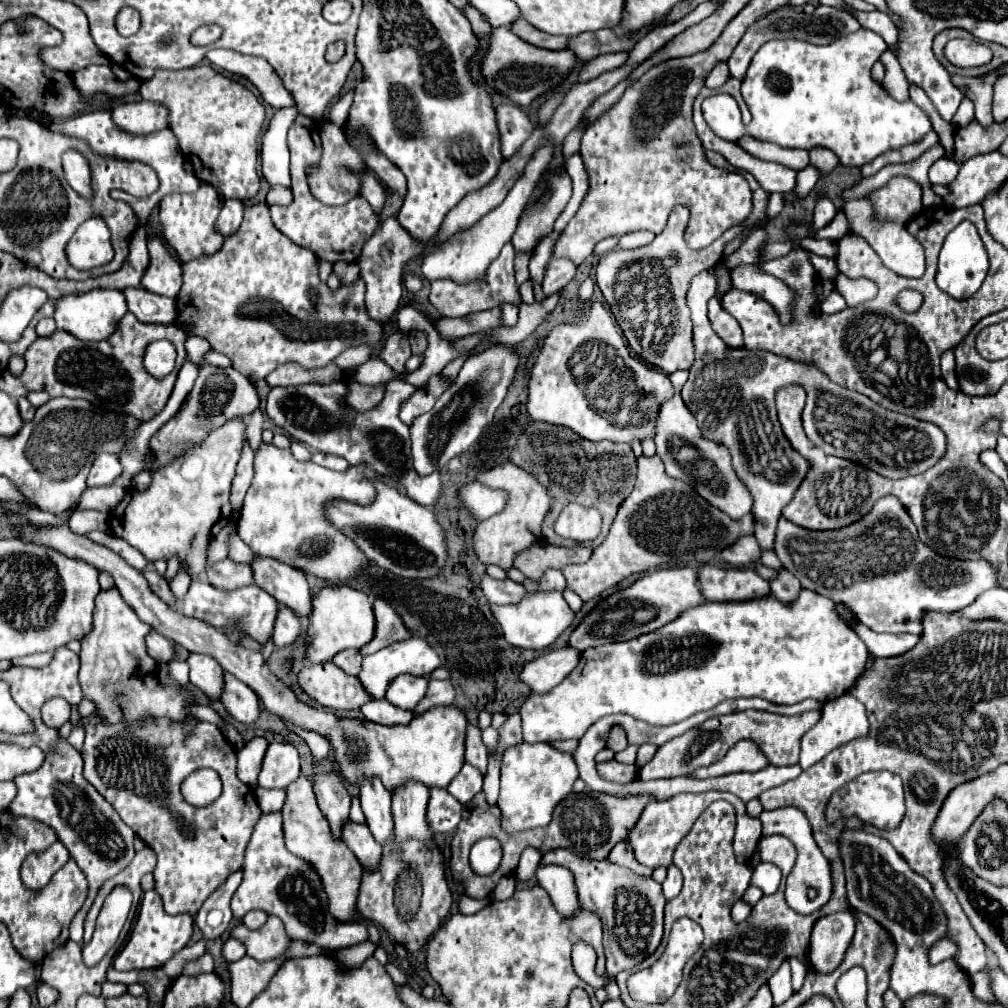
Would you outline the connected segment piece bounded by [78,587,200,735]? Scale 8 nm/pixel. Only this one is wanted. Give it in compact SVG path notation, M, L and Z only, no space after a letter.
M116 587L100 591L96 597L94 627L82 639L80 651L80 687L84 699L94 703L94 713L104 723L134 723L146 717L160 719L168 717L184 725L184 735L192 735L194 727L200 723L190 715L188 707L196 705L194 693L182 685L162 685L156 677L156 661L146 653L144 637L150 633L150 625L142 623L124 603Z

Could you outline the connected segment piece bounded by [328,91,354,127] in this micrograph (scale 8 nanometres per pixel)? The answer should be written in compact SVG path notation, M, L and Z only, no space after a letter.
M350 91L350 93L344 93L344 95L340 95L340 97L338 97L338 99L332 103L328 119L330 119L334 125L338 125L338 127L344 127L344 123L346 123L346 117L348 117L348 107L352 105L352 95L354 95L354 91Z

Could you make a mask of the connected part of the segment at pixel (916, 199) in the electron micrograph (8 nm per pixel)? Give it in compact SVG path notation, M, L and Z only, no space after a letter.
M892 177L882 189L872 191L870 199L876 203L876 213L882 219L908 223L914 213L922 209L922 189L908 177Z

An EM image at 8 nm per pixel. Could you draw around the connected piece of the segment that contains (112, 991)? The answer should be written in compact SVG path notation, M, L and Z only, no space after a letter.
M105 981L102 985L102 997L104 998L120 997L126 991L128 991L126 985L118 985L118 983L112 983L110 981Z

